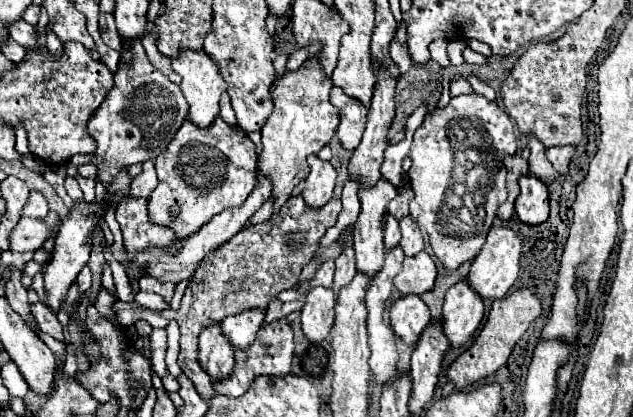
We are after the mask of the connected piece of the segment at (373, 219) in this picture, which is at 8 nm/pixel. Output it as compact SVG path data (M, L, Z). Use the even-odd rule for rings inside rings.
M379 180L373 188L361 188L361 212L355 224L353 248L357 258L357 270L363 272L369 282L381 270L385 248L383 248L383 214L387 210L389 200L397 196L397 188L387 180Z

